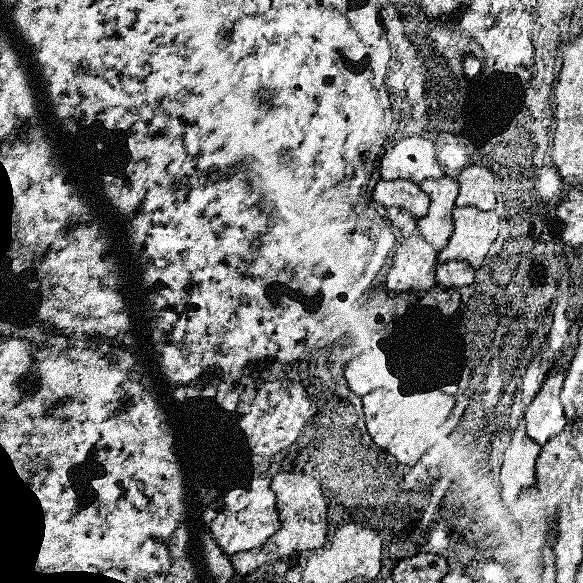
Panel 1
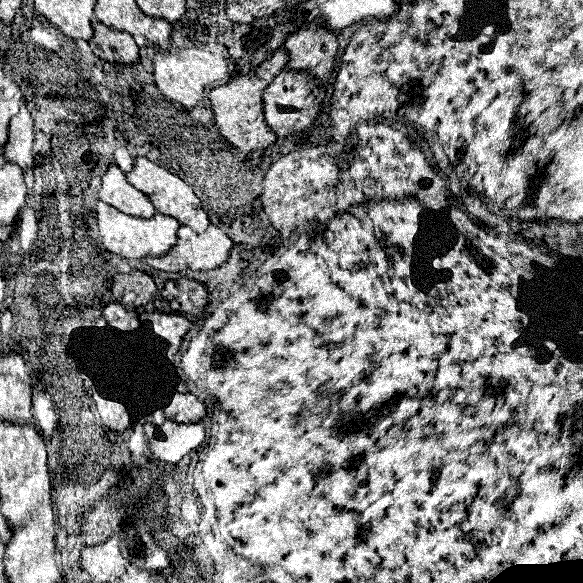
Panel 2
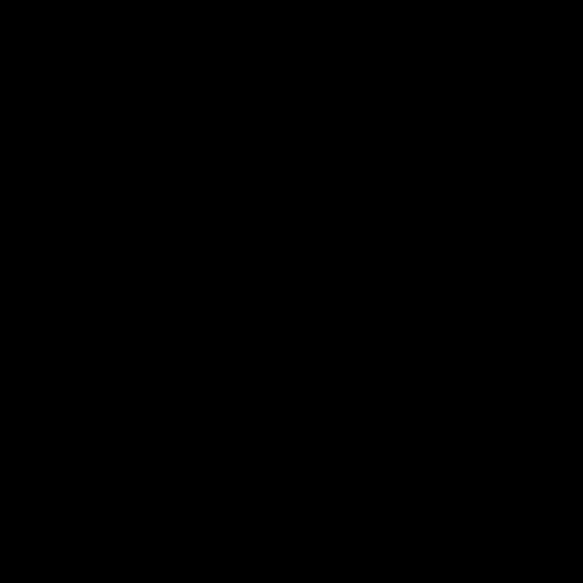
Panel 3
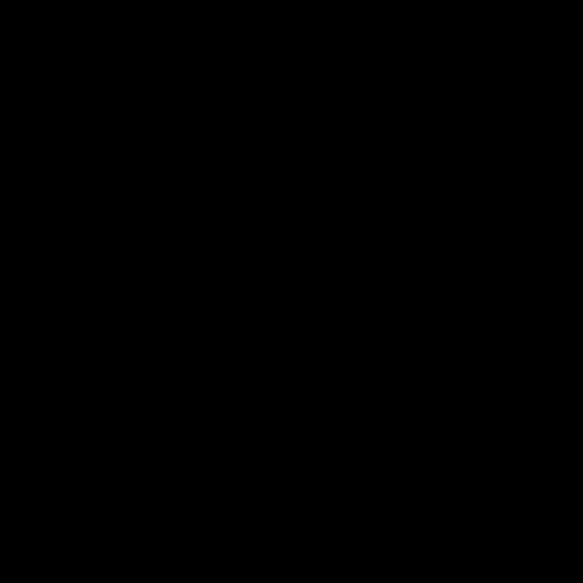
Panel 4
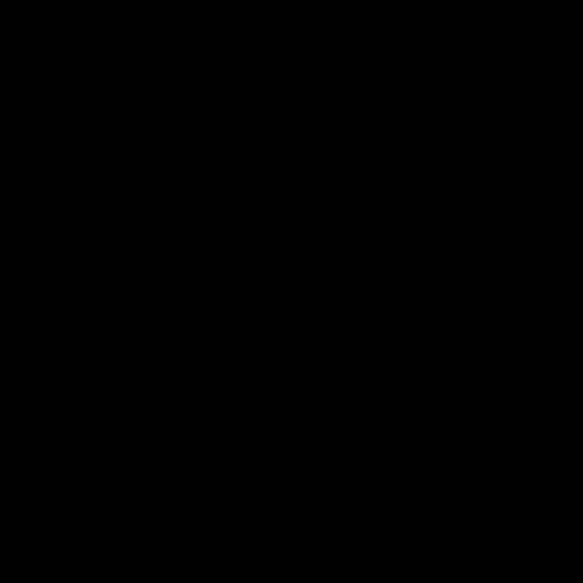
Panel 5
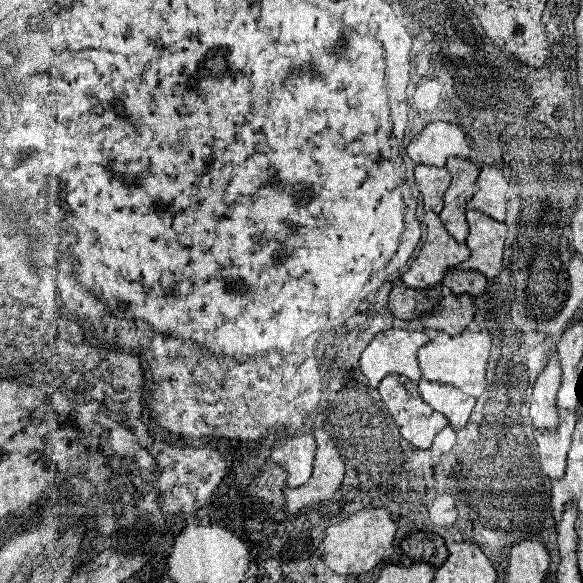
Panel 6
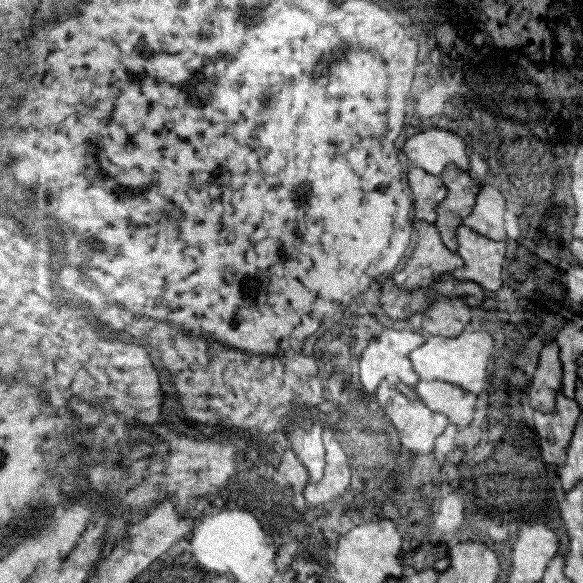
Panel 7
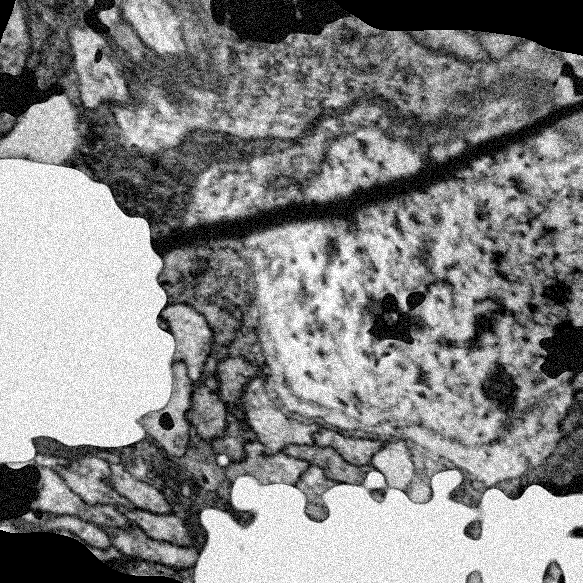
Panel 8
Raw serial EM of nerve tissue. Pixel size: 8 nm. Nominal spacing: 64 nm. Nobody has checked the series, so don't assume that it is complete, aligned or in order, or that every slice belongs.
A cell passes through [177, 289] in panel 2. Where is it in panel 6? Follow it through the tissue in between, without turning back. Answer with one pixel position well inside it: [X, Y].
[407, 304]

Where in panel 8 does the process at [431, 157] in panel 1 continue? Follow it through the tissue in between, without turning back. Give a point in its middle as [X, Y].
[394, 463]

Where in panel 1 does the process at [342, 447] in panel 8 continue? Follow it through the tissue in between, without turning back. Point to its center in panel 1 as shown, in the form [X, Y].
[402, 194]

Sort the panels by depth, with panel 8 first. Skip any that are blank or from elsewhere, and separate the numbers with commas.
8, 7, 6, 2, 1

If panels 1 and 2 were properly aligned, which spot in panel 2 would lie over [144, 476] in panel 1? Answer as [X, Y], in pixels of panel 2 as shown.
[449, 62]

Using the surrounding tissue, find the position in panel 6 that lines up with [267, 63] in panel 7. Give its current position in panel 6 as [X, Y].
[271, 55]

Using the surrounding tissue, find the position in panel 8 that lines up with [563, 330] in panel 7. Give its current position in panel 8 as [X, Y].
[171, 520]

